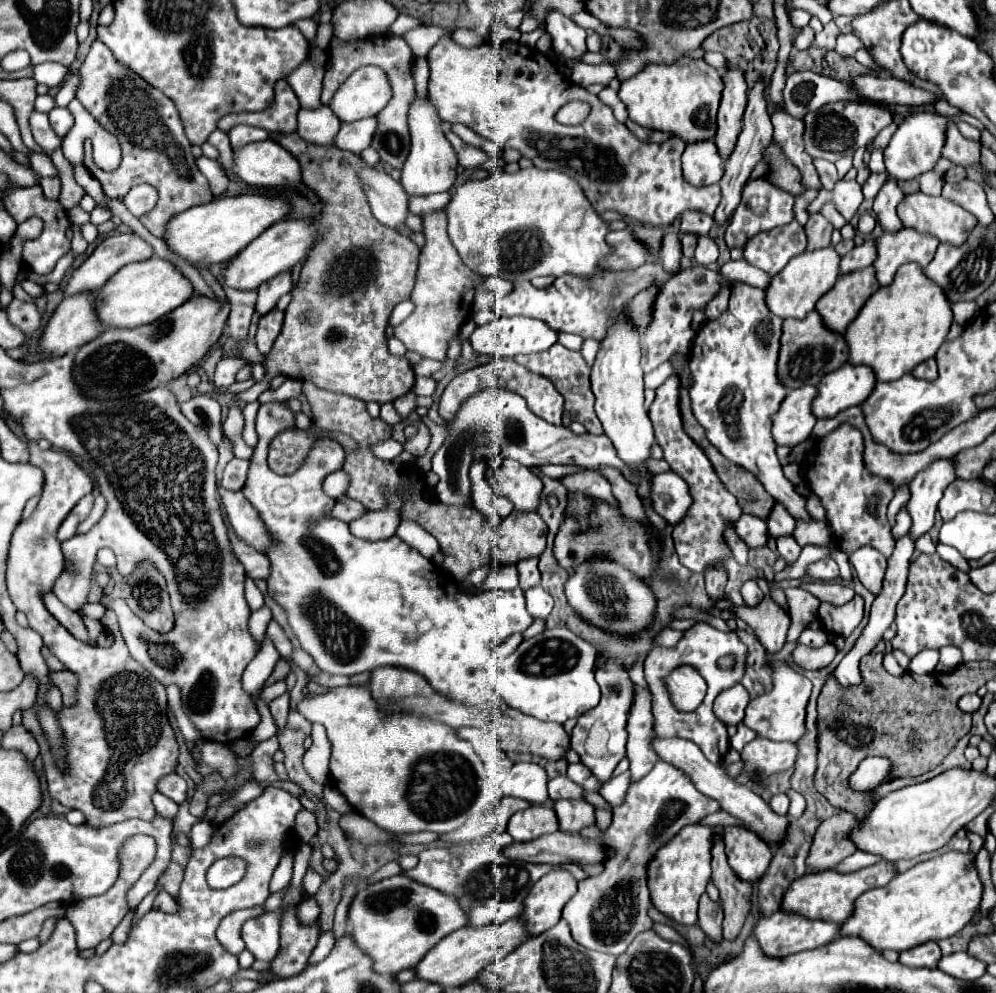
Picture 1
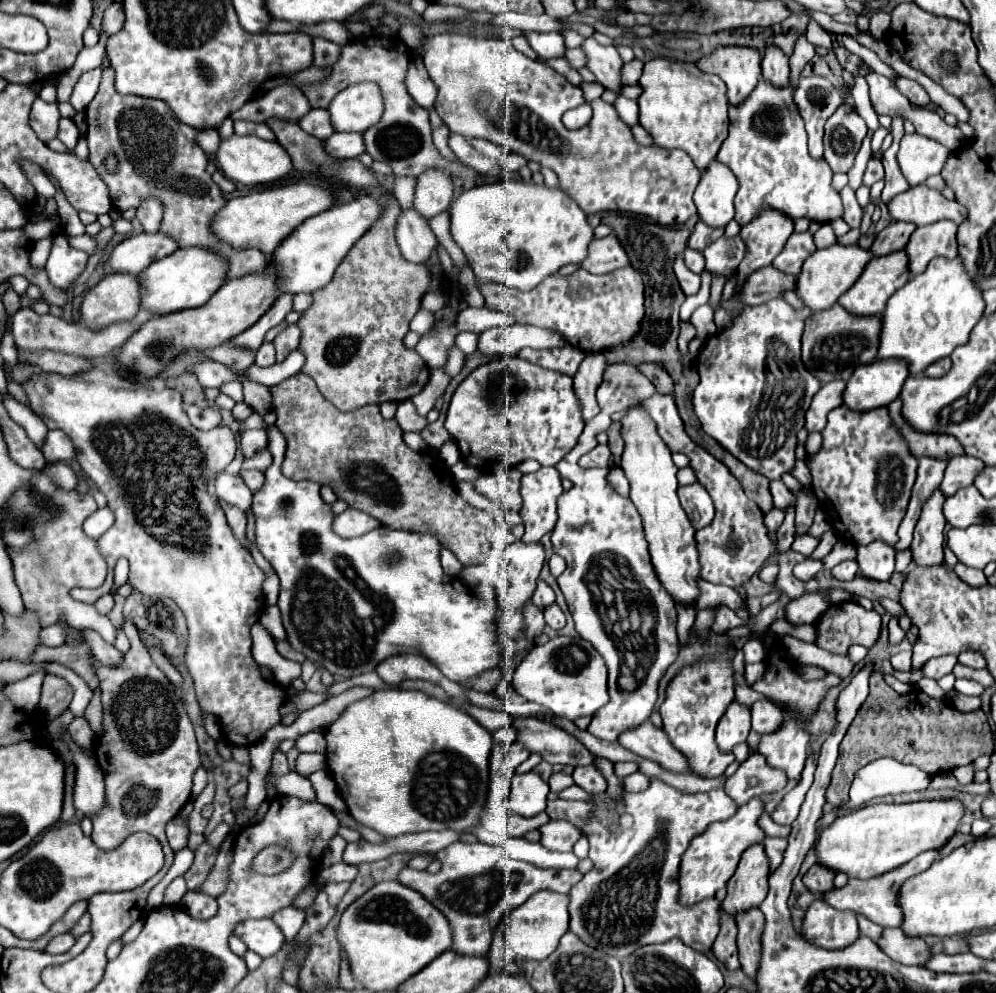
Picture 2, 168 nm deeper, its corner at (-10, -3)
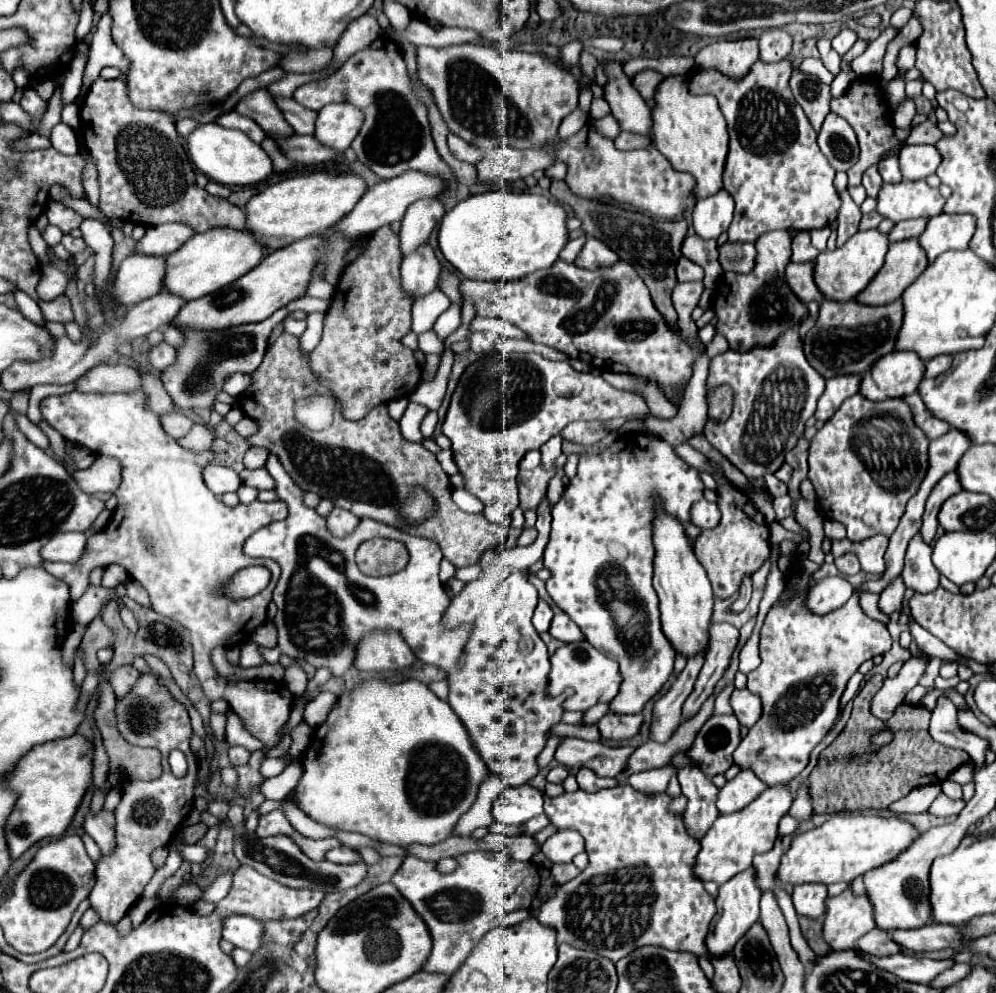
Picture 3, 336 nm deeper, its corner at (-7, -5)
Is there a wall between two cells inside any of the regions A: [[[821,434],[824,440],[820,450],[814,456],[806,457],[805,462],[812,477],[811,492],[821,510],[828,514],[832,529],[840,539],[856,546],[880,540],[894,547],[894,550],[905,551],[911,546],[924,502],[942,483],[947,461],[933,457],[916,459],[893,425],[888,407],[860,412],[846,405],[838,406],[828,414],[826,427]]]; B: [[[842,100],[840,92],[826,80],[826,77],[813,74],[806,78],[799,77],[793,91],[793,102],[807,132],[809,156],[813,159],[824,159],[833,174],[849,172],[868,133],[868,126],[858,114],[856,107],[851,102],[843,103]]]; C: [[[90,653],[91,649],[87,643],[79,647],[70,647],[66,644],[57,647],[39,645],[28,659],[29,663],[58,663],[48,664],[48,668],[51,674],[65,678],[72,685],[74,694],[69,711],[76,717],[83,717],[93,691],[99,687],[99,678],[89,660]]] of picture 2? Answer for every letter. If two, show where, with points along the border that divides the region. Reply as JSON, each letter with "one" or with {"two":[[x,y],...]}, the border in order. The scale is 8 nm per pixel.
{"A":{"two":[[918,459],[915,480],[906,510],[896,531],[898,538],[894,546]]},"B":{"two":[[842,102],[824,122],[822,136],[823,158]]},"C":{"two":[[58,664],[69,667],[92,691]]}}

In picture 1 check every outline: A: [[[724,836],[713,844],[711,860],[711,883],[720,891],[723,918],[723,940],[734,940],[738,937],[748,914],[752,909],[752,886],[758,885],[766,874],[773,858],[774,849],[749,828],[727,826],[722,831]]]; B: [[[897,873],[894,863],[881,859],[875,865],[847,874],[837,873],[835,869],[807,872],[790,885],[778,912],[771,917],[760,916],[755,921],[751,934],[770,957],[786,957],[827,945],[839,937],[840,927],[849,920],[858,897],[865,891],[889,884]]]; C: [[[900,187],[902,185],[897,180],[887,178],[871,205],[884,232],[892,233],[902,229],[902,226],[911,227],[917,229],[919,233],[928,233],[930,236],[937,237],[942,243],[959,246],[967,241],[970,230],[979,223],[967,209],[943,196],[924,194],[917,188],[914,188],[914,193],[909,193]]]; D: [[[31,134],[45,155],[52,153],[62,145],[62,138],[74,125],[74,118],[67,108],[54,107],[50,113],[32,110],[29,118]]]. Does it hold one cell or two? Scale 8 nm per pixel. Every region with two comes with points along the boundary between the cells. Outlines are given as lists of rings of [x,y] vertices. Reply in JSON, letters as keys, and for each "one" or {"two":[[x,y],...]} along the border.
{"A":{"two":[[721,837],[727,864],[736,876],[752,885]]},"B":{"two":[[781,908],[809,917],[833,921],[840,926]]},"C":{"two":[[906,192],[896,205],[897,216],[903,225]]},"D":{"two":[[48,114],[49,124],[61,138]]}}

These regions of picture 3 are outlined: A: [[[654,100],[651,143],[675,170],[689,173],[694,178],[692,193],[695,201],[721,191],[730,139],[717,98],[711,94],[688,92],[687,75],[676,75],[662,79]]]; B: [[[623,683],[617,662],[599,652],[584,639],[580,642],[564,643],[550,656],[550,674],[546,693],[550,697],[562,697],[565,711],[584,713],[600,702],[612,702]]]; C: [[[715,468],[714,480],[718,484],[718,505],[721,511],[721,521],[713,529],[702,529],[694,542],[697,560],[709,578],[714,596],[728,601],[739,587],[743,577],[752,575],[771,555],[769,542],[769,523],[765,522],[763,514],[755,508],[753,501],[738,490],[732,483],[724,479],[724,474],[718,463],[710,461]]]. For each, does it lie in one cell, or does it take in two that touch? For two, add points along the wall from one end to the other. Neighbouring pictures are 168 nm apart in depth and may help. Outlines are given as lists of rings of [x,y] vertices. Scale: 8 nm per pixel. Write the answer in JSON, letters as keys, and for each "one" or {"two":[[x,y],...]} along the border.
{"A":"one","B":"one","C":"one"}

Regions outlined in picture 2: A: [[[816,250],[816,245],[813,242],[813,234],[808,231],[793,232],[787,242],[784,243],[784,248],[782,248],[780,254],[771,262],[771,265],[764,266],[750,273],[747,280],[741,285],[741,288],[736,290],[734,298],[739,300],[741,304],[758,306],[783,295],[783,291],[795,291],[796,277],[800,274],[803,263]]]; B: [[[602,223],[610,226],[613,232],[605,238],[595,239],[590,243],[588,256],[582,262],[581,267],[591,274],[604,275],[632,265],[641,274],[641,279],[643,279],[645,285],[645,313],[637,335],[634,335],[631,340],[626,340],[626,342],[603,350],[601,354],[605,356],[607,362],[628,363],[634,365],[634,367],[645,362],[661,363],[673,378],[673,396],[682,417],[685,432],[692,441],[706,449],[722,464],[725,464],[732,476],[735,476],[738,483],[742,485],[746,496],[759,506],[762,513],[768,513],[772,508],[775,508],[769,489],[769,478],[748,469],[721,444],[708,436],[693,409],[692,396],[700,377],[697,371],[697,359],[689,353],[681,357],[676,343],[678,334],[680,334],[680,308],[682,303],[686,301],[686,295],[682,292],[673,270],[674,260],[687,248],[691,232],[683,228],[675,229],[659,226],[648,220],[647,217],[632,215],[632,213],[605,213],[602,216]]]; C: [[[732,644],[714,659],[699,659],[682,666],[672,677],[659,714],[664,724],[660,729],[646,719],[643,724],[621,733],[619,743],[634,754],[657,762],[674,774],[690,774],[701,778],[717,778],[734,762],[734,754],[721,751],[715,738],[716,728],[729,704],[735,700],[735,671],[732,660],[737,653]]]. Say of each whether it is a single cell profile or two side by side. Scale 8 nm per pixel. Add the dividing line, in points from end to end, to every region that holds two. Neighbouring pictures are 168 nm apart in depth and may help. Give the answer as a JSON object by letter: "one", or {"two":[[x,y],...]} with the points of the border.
{"A":{"two":[[770,265],[780,271],[797,276]]},"B":{"two":[[613,232],[623,248],[631,264]]},"C":{"two":[[663,728],[669,741],[687,759],[692,772]]}}

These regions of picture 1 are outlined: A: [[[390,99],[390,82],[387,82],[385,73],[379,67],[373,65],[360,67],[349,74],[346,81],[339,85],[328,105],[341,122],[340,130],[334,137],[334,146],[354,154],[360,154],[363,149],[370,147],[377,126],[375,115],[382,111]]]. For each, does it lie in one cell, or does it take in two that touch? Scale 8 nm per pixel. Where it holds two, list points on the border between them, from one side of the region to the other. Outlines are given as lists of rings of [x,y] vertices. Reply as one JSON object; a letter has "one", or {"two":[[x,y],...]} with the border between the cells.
{"A":{"two":[[374,117],[367,116],[357,121],[341,123]]}}

